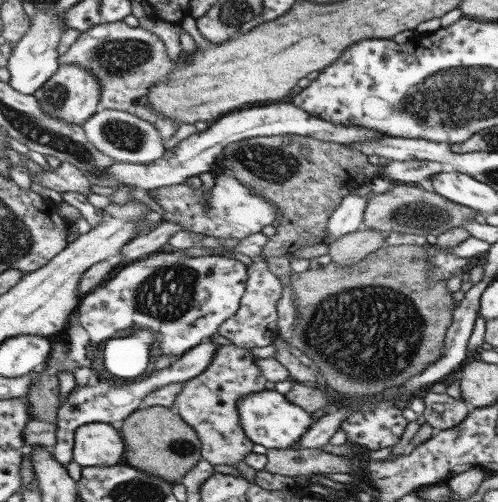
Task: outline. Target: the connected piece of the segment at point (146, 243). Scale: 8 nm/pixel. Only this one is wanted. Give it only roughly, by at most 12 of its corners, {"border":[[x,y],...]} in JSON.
{"border":[[163,220],[121,250],[121,262],[134,263],[160,250],[176,232],[177,222]]}

